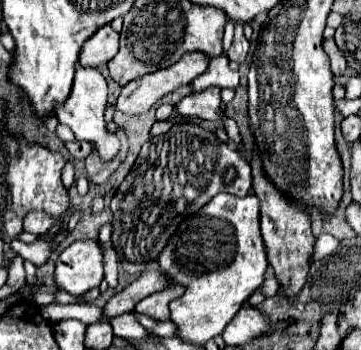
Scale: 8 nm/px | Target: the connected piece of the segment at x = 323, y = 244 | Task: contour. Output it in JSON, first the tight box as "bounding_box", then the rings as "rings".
{"bounding_box":[311,233,339,263],"rings":[[[321,233],[321,235],[315,239],[313,255],[311,255],[311,263],[323,259],[325,255],[331,255],[337,247],[339,247],[339,241],[337,241],[333,235],[329,235],[329,233]]]}

